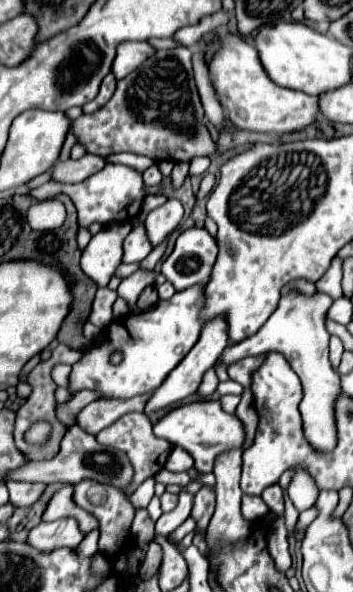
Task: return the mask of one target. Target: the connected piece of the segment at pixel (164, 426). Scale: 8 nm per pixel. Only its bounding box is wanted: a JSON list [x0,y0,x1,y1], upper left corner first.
[154,400,244,474]

